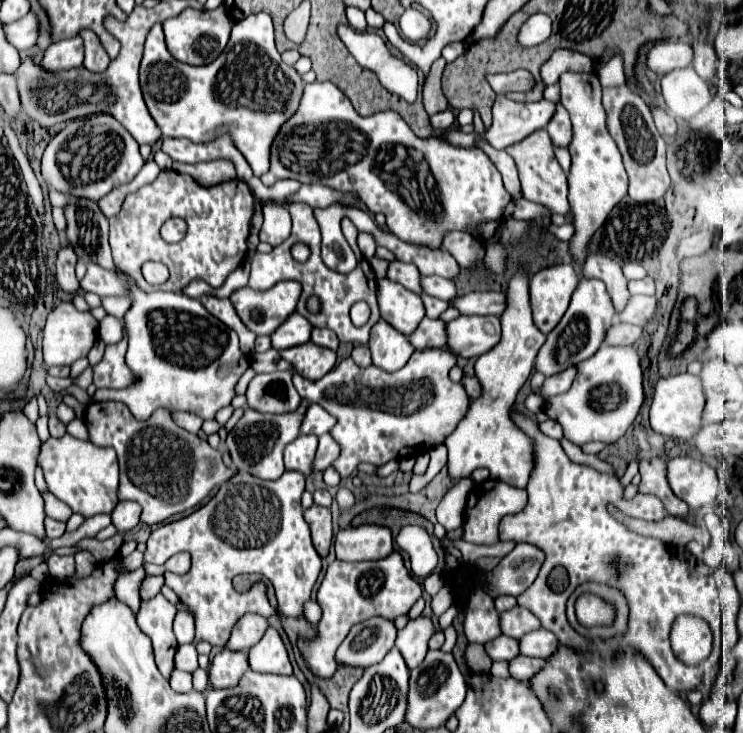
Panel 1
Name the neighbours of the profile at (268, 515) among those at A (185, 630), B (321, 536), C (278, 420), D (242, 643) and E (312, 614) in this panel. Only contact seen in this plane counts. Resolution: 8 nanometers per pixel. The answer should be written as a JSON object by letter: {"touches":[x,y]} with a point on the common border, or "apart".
{"A":{"touches":[194,627]},"B":{"touches":[310,535]},"C":{"touches":[260,477]},"D":{"touches":[235,624]},"E":{"touches":[302,606]}}

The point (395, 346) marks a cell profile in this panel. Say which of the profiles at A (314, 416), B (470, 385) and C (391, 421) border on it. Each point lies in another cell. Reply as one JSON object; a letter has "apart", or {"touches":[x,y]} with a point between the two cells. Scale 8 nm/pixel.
{"A":"apart","B":"apart","C":{"touches":[396,369]}}

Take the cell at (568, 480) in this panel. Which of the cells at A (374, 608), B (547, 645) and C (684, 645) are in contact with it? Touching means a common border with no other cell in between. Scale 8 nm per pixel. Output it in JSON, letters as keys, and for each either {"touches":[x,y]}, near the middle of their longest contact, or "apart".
{"A":"apart","B":{"touches":[552,632]},"C":{"touches":[672,647]}}

